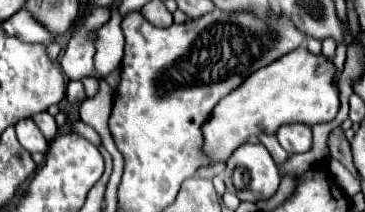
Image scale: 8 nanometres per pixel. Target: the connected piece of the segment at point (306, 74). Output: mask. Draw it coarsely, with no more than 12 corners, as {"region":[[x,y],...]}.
{"region":[[294,49],[254,71],[204,123],[218,163],[250,135],[328,123],[332,59]]}

